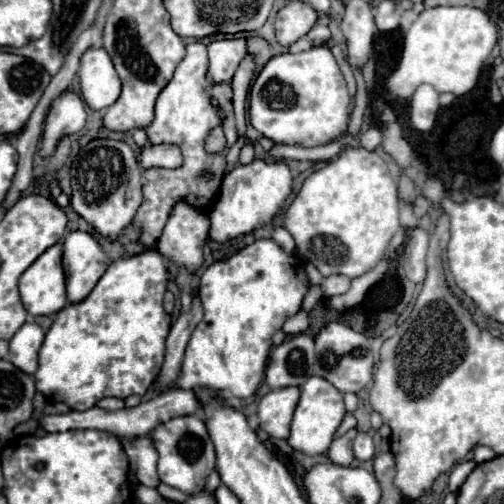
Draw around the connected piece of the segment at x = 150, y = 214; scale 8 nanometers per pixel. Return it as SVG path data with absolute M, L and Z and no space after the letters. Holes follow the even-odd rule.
M192 42L186 46L186 56L178 64L172 80L160 92L160 96L156 100L156 118L146 128L146 134L148 134L152 144L164 144L164 142L176 144L176 146L180 146L182 156L184 156L184 164L176 170L150 168L150 170L142 172L142 176L144 176L144 202L138 208L134 224L138 224L142 228L140 240L148 246L160 238L162 228L172 212L172 206L178 200L186 200L186 202L194 204L196 208L200 208L204 214L210 214L210 210L212 210L210 204L212 204L212 200L218 198L218 190L220 190L220 184L224 178L226 158L224 158L224 154L208 154L204 150L204 140L206 140L208 132L214 126L218 126L218 122L220 122L212 104L210 104L212 98L216 98L218 104L228 114L228 118L224 120L224 136L226 136L226 144L232 146L238 140L236 124L234 124L234 110L232 110L232 86L230 86L230 82L220 82L220 86L216 86L214 82L208 82L206 46L202 42ZM206 172L212 174L210 180L202 178L202 174L206 174Z

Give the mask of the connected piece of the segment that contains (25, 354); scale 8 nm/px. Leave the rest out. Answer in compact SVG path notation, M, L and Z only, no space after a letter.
M26 322L10 340L8 360L26 374L34 374L38 368L38 350L42 342L44 342L42 328L36 322Z

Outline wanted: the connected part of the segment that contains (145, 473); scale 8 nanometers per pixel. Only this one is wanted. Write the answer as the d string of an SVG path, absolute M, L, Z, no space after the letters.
M136 438L134 442L124 442L122 446L128 454L130 464L136 468L136 480L140 484L148 484L152 488L156 488L160 484L158 480L158 472L156 472L156 462L158 462L158 454L154 450L152 440L146 438Z

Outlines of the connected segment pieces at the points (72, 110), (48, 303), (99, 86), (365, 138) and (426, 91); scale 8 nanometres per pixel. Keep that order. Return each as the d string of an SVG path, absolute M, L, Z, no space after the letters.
M64 90L48 110L44 126L44 146L40 154L42 156L52 154L62 136L82 130L84 124L86 124L86 110L82 98L72 90Z
M62 242L42 252L20 276L20 298L30 316L56 314L66 306Z
M90 48L82 54L78 78L82 98L94 110L112 106L120 96L120 78L104 48Z
M368 128L364 132L360 132L360 146L366 150L376 150L382 142L382 136L378 132L378 128Z
M420 84L410 100L410 126L418 132L432 130L438 110L438 92L428 84Z

